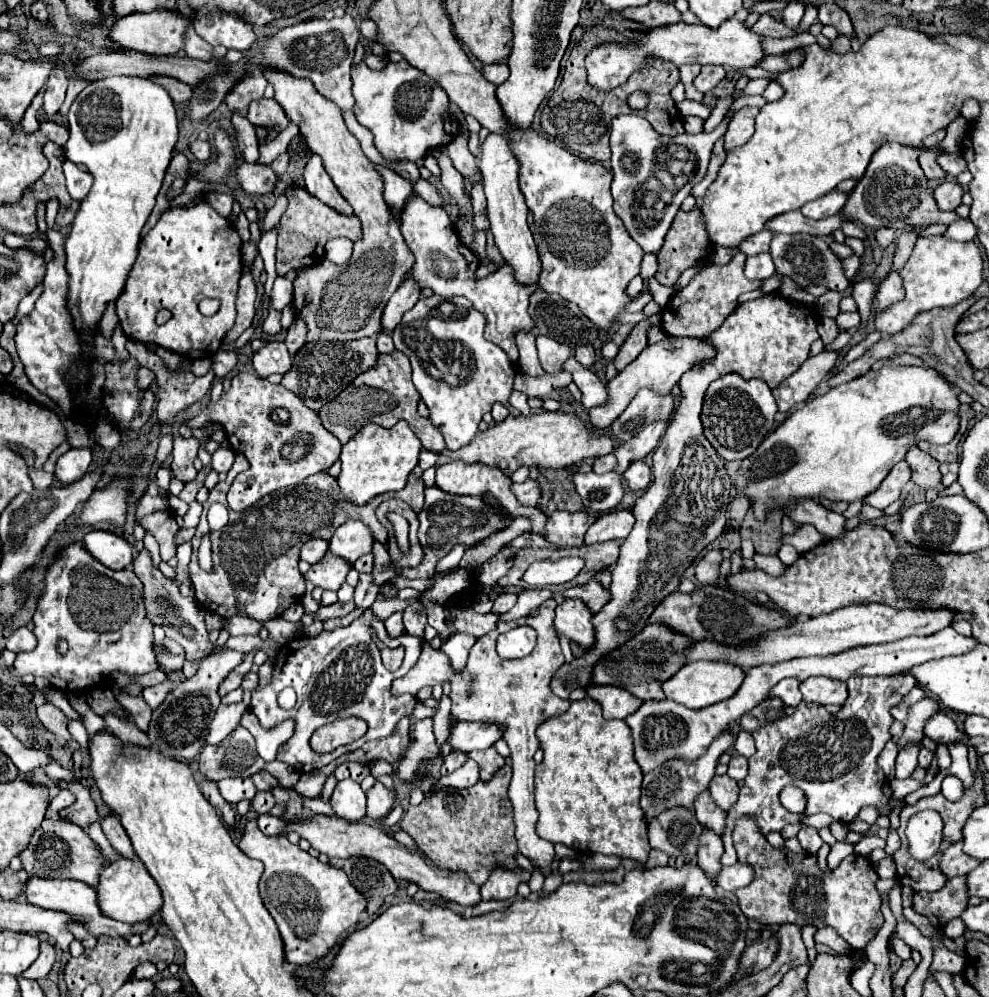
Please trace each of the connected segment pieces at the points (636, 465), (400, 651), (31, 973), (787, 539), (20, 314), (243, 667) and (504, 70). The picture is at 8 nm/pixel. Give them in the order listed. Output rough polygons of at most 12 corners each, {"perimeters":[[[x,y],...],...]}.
{"perimeters":[[[634,460],[624,472],[630,490],[648,488],[650,468]],[[378,644],[382,662],[388,670],[402,664],[404,648]],[[42,942],[40,956],[24,972],[26,978],[46,978],[54,966],[54,944]],[[803,524],[794,534],[783,535],[782,543],[799,554],[812,550],[825,536]],[[38,284],[18,306],[14,324],[34,310],[44,284]],[[242,660],[226,676],[218,690],[220,696],[236,690],[252,660]],[[482,64],[482,76],[492,84],[508,78],[508,66]]]}

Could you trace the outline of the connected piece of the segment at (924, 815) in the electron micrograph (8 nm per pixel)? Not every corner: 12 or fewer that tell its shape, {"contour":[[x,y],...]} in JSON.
{"contour":[[934,810],[911,816],[910,856],[930,860],[940,850],[942,818]]}

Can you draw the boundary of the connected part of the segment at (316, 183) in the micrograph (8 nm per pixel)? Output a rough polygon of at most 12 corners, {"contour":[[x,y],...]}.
{"contour":[[320,156],[304,168],[306,190],[344,216],[354,210],[322,168]]}

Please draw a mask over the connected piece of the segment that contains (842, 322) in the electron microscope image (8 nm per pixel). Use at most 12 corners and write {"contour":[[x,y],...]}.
{"contour":[[858,312],[836,316],[840,330],[858,326]]}

